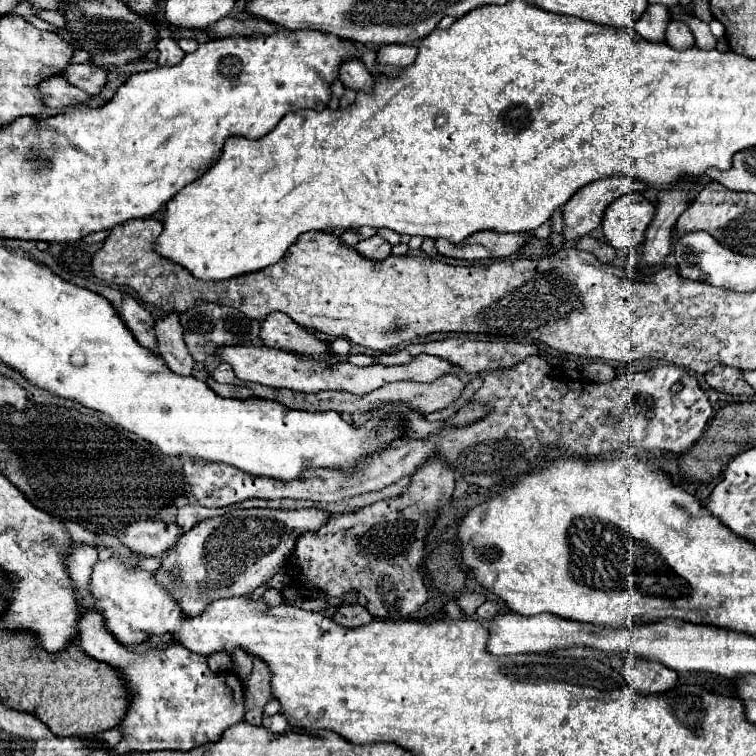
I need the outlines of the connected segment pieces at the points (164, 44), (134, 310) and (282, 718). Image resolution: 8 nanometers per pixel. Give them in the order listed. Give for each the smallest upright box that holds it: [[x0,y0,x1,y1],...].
[[157,39,185,65],[121,293,157,353],[263,713,291,733]]

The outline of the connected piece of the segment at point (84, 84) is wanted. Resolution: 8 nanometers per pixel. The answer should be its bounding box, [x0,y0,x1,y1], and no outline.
[65,63,109,95]

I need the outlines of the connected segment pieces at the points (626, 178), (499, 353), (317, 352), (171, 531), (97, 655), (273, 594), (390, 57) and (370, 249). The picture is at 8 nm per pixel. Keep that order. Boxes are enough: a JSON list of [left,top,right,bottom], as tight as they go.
[[563,175,647,241],[373,339,537,373],[259,313,337,361],[119,519,179,557],[65,543,245,755],[263,589,283,607],[377,45,415,67],[355,237,391,261]]

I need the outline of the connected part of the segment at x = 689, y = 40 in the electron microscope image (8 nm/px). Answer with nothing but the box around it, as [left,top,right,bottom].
[665,21,695,49]

